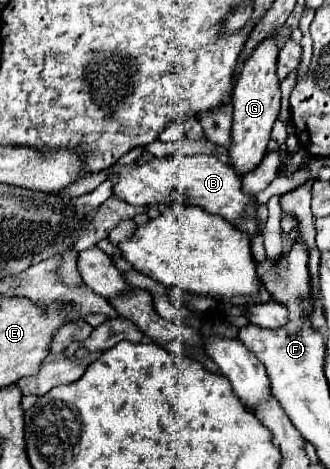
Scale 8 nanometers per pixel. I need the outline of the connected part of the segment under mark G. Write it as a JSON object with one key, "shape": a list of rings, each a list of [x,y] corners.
{"shape":[[[270,37],[262,41],[240,69],[240,75],[234,85],[234,95],[232,95],[234,119],[230,131],[232,145],[228,147],[228,157],[238,177],[244,177],[246,173],[254,171],[268,151],[270,131],[280,113],[280,81],[276,77],[276,57],[278,57],[276,39]]]}

